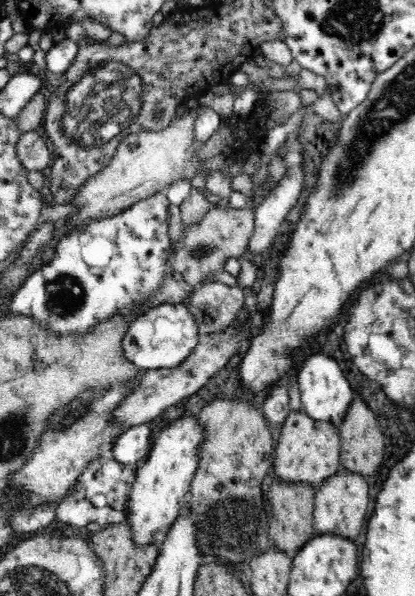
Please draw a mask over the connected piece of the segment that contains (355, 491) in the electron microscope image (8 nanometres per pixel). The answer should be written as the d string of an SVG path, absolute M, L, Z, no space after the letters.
M339 468L326 476L314 496L314 530L317 533L337 533L354 539L359 536L367 517L369 506L369 484L361 473Z

